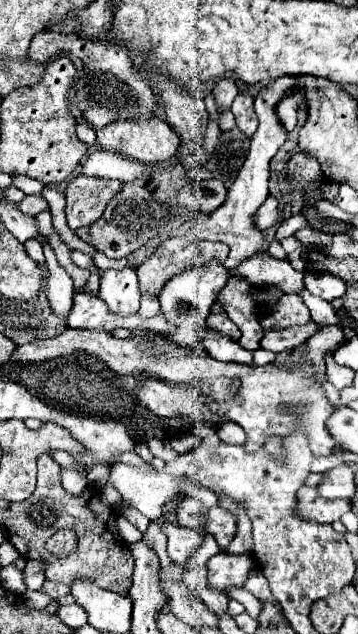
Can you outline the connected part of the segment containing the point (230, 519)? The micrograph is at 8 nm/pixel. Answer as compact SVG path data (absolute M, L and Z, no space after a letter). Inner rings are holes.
M220 506L210 508L208 520L206 520L206 532L216 538L222 550L228 550L230 542L236 536L236 516Z

